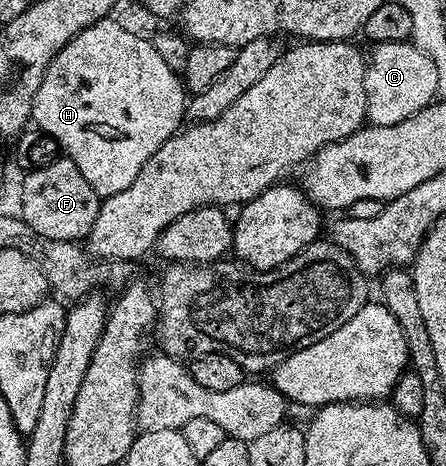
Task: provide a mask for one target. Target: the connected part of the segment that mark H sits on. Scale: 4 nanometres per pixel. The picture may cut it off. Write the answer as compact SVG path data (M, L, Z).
M105 18L94 22L94 26L86 26L86 30L79 32L52 57L38 86L38 94L34 94L31 114L35 127L58 142L61 153L82 170L82 178L90 182L101 198L126 190L126 186L138 178L138 170L146 166L148 159L171 136L181 131L186 120L183 79L166 65L151 39L143 40L138 33L112 19Z

